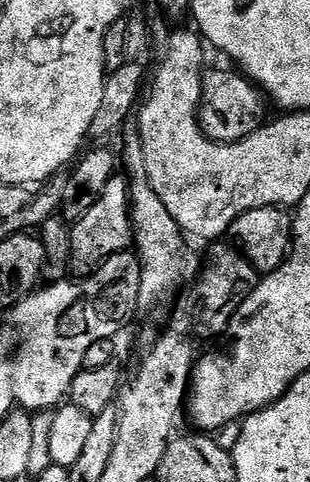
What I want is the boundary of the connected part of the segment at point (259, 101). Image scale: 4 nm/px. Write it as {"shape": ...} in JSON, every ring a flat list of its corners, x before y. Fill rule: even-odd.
{"shape":[[208,67,201,77,199,127,202,128,205,136,218,144,235,144,239,140,249,138,258,128,262,128,268,119,268,101,264,93,242,72,230,71]]}

